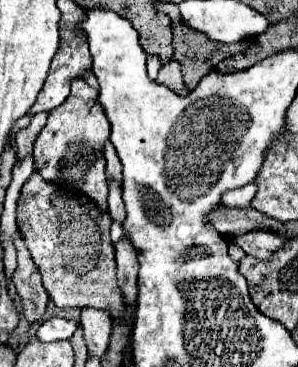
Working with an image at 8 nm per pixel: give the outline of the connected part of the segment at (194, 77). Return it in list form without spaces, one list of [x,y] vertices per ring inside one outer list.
[[[178,25],[174,29],[172,47],[174,47],[172,59],[182,65],[184,85],[188,91],[192,91],[200,83],[200,79],[208,75],[222,59],[244,51],[248,43],[246,41],[234,45],[212,43],[210,39],[204,39],[204,35],[196,35],[196,31],[188,31],[188,27]]]

